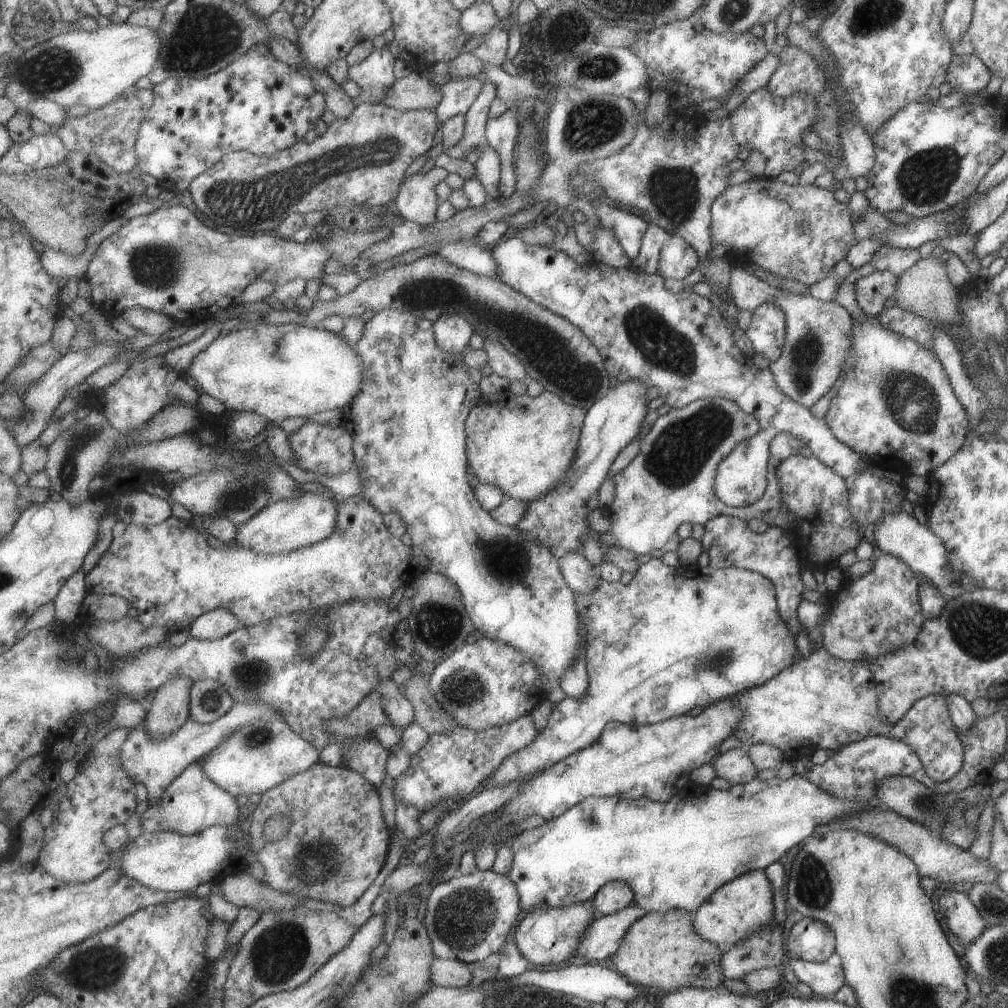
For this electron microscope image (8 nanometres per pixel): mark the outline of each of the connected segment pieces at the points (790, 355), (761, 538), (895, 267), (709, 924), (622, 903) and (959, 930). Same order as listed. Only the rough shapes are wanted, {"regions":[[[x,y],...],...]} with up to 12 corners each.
{"regions":[[[731,268],[739,309],[785,312],[786,340],[768,367],[810,408],[853,347],[855,320],[836,301],[778,290]],[[717,516],[699,540],[709,565],[763,574],[797,638],[805,584],[786,530]],[[880,245],[871,258],[878,271],[899,277],[917,249]],[[762,869],[742,873],[692,914],[723,949],[774,918]],[[626,881],[606,883],[592,899],[596,912],[613,915],[634,904]],[[944,890],[935,898],[946,924],[968,946],[987,927],[970,897]]]}

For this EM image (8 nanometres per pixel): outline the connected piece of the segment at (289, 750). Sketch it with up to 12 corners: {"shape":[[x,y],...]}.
{"shape":[[284,719],[237,728],[199,763],[235,797],[321,760]]}

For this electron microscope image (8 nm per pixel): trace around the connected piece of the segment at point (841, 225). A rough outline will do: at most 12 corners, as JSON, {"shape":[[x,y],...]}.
{"shape":[[766,176],[711,206],[715,245],[807,285],[860,241],[835,191]]}

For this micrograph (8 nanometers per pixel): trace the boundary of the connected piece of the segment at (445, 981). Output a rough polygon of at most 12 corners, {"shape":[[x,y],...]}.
{"shape":[[437,957],[432,979],[439,987],[468,987],[474,967]]}

